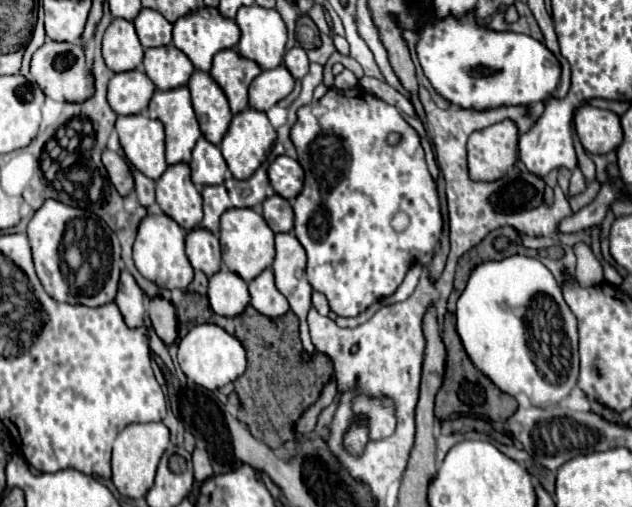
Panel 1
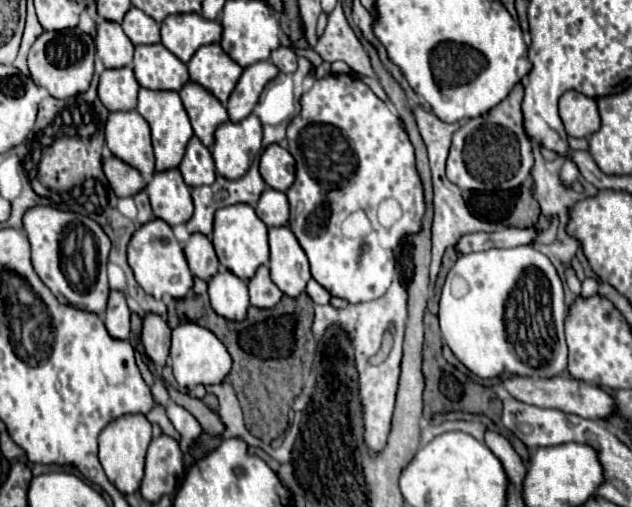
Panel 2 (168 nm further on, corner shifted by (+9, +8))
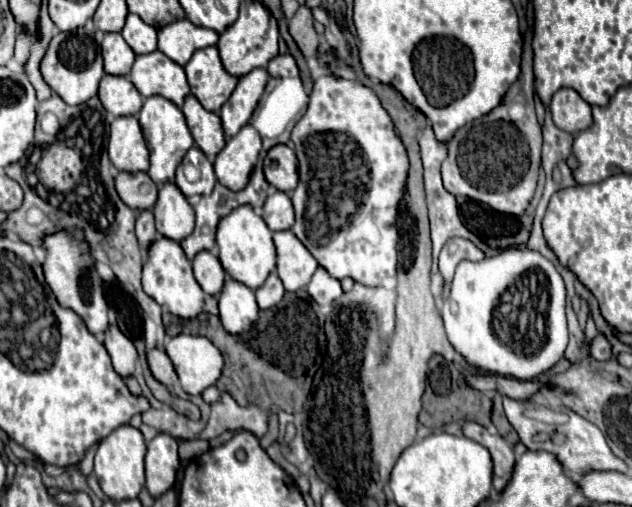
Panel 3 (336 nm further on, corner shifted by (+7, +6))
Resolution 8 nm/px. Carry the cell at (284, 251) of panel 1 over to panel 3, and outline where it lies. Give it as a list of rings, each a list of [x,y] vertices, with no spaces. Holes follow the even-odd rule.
[[[292,230],[274,232],[274,244],[278,252],[278,274],[284,282],[284,288],[290,292],[304,288],[318,268],[316,258]]]

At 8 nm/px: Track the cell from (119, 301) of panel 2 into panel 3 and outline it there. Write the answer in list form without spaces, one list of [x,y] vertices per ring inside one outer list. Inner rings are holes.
[[[110,326],[108,332],[104,332],[104,346],[110,354],[110,360],[112,360],[112,366],[114,370],[122,376],[122,378],[128,378],[134,374],[134,364],[136,364],[136,348],[132,344],[130,338],[126,338],[118,326]]]

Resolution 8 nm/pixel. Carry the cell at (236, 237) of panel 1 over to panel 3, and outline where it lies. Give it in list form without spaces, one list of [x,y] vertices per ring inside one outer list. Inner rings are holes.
[[[240,206],[232,210],[224,220],[220,220],[218,232],[216,232],[216,244],[218,244],[218,258],[226,274],[246,284],[250,290],[258,290],[266,282],[268,274],[276,268],[276,250],[272,244],[272,230],[252,210],[252,206]]]

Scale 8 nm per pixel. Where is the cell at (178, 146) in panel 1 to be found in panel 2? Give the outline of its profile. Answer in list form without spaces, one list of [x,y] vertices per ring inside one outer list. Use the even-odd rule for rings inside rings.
[[[140,88],[136,110],[142,114],[142,118],[146,118],[146,122],[152,128],[152,146],[154,146],[154,156],[156,156],[156,170],[176,168],[184,156],[186,142],[194,134],[192,126],[190,126],[190,118],[188,118],[184,104],[180,100],[180,94],[172,92],[172,90]]]

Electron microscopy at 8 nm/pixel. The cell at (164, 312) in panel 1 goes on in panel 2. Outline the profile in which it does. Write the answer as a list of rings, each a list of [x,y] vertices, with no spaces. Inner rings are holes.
[[[146,314],[144,316],[144,330],[142,330],[142,344],[146,348],[146,354],[164,366],[170,350],[170,326],[166,320],[158,314]]]

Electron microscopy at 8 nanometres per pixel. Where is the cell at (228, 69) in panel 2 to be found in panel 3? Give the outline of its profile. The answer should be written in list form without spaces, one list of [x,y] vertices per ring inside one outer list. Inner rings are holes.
[[[208,46],[196,50],[184,70],[190,90],[198,98],[198,102],[210,112],[220,112],[238,80],[224,70],[218,48]]]

